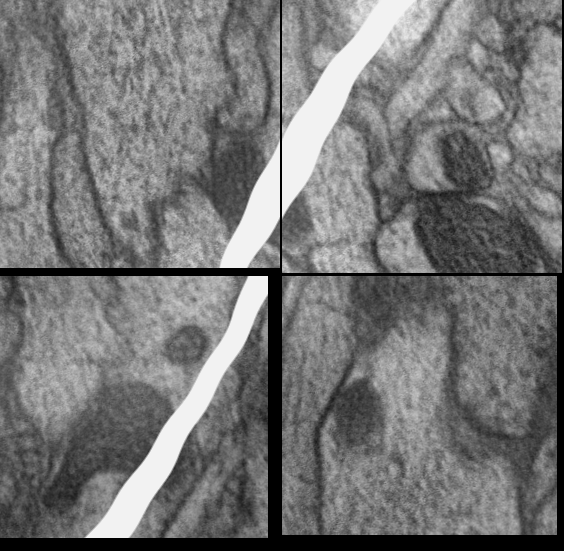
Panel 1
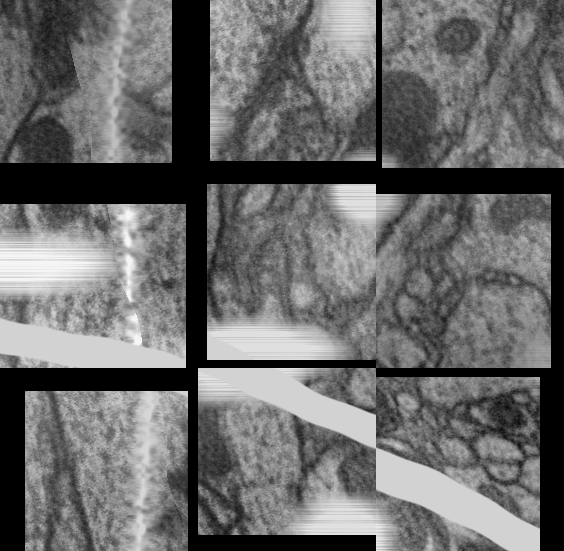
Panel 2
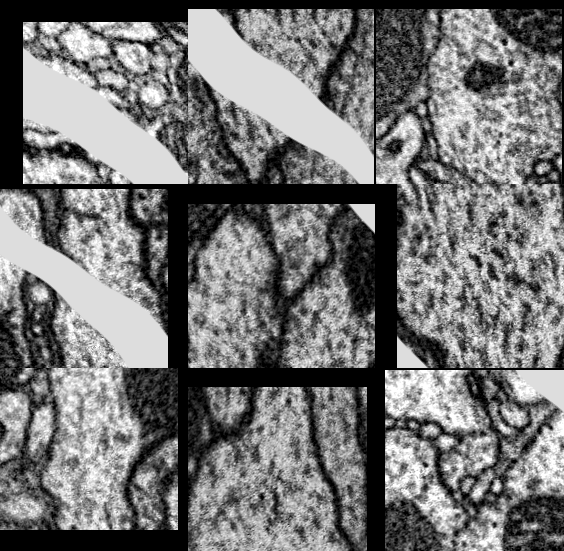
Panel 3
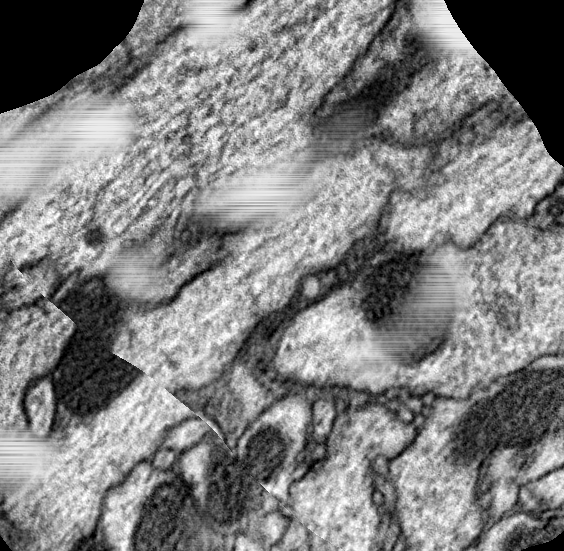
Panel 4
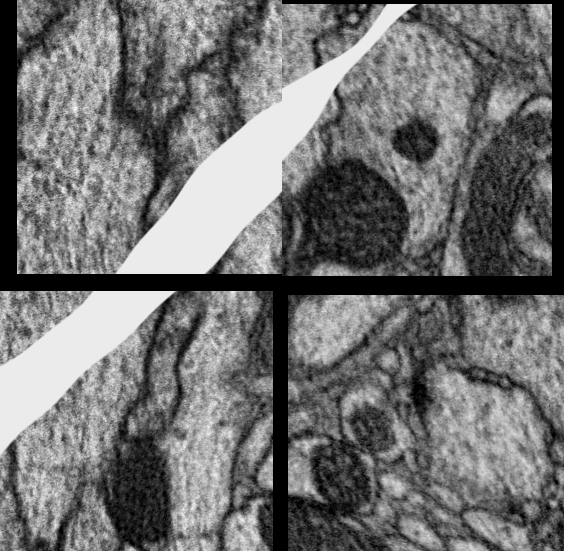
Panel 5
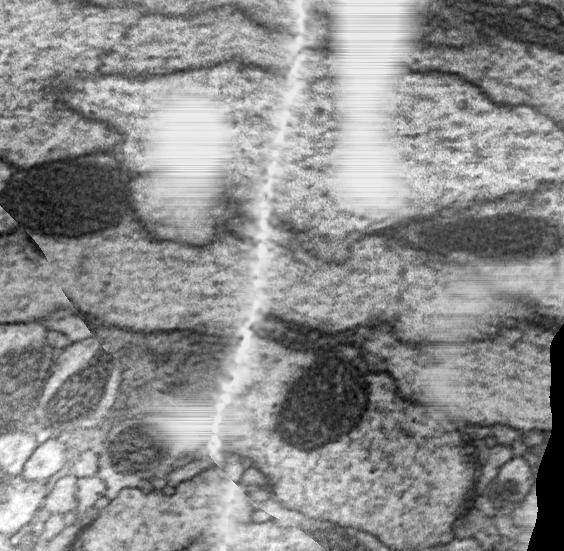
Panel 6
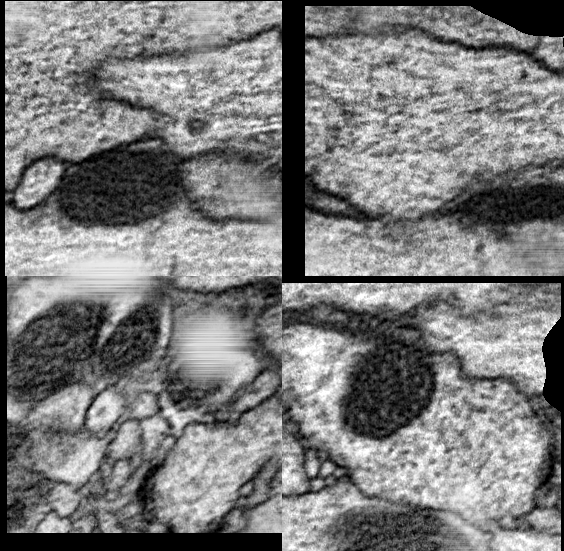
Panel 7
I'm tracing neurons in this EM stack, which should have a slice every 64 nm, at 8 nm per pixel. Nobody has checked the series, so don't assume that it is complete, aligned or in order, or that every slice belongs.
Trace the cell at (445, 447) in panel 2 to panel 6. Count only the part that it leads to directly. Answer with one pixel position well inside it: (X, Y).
(49, 457)

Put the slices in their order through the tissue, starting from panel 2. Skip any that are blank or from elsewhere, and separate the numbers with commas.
2, 1, 5, 3, 4, 7, 6

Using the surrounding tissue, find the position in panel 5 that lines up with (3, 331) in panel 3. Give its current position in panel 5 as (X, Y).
(315, 240)

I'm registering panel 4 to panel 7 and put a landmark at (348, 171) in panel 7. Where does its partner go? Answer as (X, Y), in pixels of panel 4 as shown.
(223, 182)

